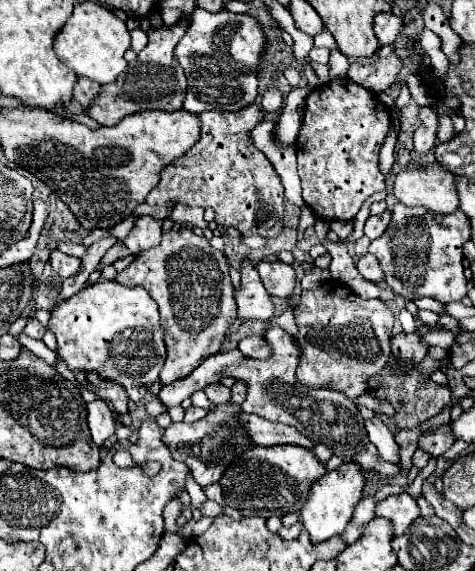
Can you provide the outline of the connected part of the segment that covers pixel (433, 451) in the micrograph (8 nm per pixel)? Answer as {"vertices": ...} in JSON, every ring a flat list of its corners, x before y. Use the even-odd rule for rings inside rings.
{"vertices":[[441,426,439,430,435,430,433,434,427,434,419,440,419,448,427,450,431,456,441,456,445,450,449,450,455,442,455,436,451,436,451,432,447,432,447,426]]}

